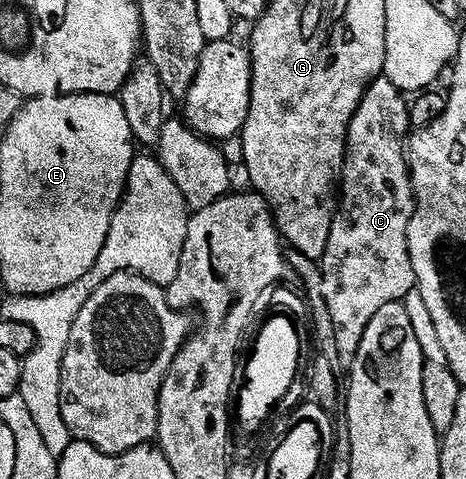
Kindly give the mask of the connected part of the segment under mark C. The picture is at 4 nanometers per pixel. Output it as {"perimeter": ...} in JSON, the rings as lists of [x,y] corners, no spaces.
{"perimeter":[[[380,77],[374,79],[374,81],[367,86],[366,93],[361,97],[361,105],[349,125],[347,152],[343,158],[341,194],[337,199],[335,220],[329,229],[329,245],[325,245],[325,253],[321,260],[321,296],[325,301],[325,305],[328,306],[329,315],[332,317],[334,332],[337,337],[337,351],[340,353],[339,362],[343,365],[350,365],[351,362],[355,360],[357,349],[361,349],[361,337],[365,333],[369,321],[373,321],[373,313],[377,313],[377,309],[381,309],[381,305],[389,305],[390,303],[406,300],[408,293],[416,290],[413,261],[409,257],[409,237],[407,236],[409,233],[409,225],[411,224],[411,212],[415,210],[415,191],[411,187],[411,168],[407,166],[407,156],[405,154],[405,140],[412,130],[411,118],[407,112],[408,106],[408,96],[404,94],[404,92],[399,91],[397,85],[393,85],[393,81],[389,81],[385,77]]]}

